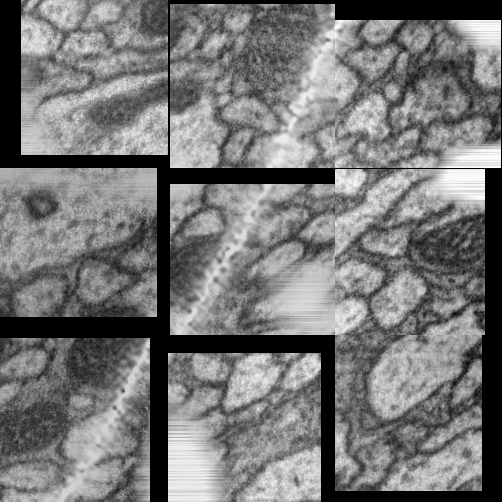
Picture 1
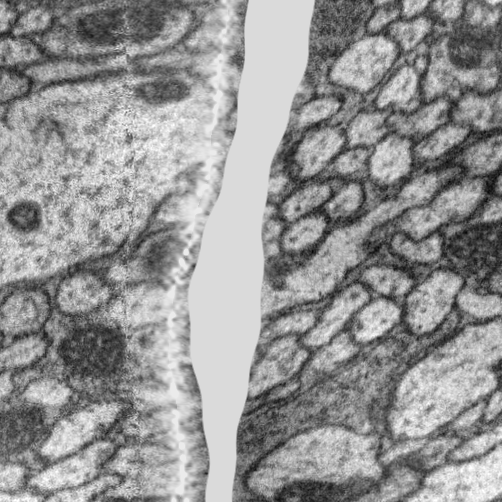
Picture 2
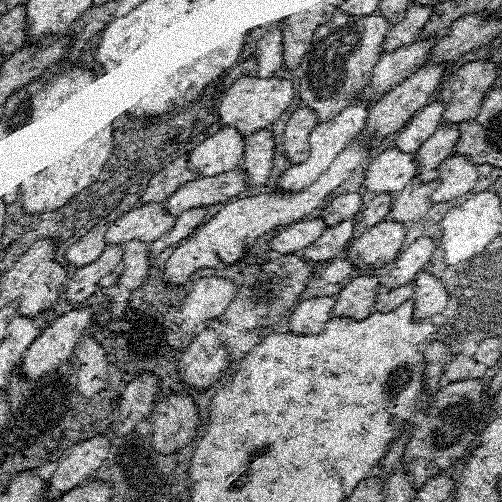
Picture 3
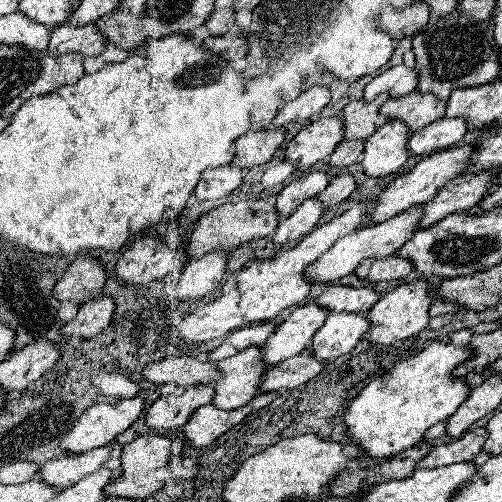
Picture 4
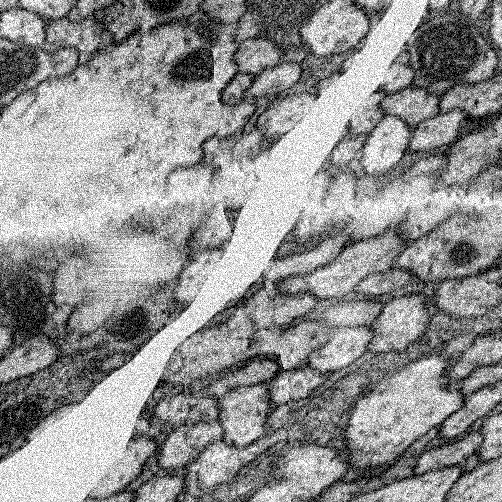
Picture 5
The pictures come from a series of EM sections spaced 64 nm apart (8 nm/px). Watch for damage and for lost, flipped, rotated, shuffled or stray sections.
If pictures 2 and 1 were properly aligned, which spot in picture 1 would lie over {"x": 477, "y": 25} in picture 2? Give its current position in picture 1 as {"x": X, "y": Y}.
{"x": 453, "y": 47}

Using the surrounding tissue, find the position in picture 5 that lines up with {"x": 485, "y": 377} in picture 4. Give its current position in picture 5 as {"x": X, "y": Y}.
{"x": 492, "y": 378}

